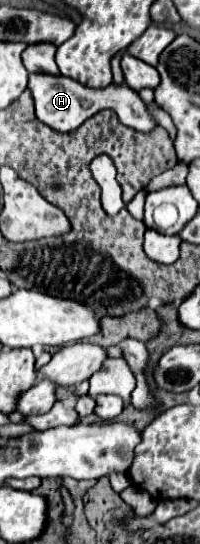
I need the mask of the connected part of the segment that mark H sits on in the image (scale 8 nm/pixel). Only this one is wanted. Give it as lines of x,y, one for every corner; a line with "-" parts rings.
31,73
29,75
29,91
35,99
35,111
37,119
57,133
71,133
75,131
83,121
93,117
95,113
103,109
113,109
119,115
119,121
131,129
137,129
141,133
149,133
157,127
153,115
149,113
147,105
141,101
137,93
133,93
127,85
109,85
105,89
89,89
81,83
67,79
67,77
55,77
47,73

